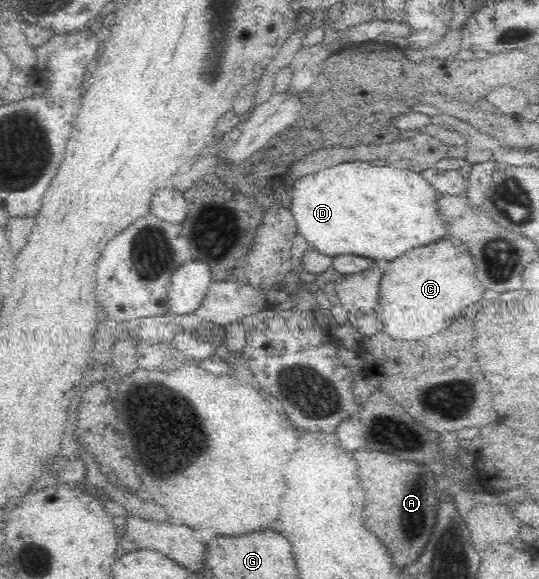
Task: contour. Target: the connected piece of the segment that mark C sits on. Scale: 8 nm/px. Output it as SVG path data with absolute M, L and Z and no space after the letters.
M443 238L390 261L379 283L376 311L382 329L378 333L405 341L435 335L445 329L445 323L453 321L453 315L459 315L473 299L483 295L467 246L453 245L460 242L447 239L452 238Z

